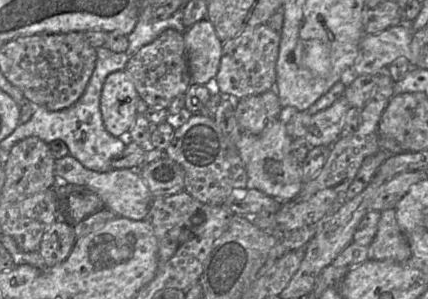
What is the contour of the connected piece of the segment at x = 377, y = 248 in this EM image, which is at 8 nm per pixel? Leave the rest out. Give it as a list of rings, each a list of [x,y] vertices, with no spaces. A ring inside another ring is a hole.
[[[395,209],[381,211],[376,236],[368,246],[368,260],[401,263],[411,258],[412,251],[397,223]]]

